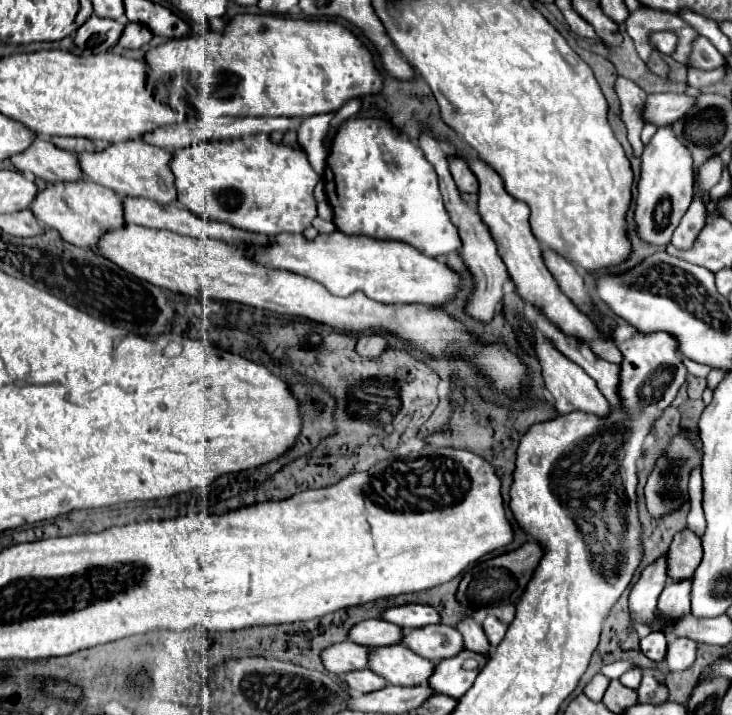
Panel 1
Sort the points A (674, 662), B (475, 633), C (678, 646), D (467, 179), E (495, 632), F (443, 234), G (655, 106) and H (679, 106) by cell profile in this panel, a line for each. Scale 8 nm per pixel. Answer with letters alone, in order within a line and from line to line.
A C
B
D
E
F
G H

